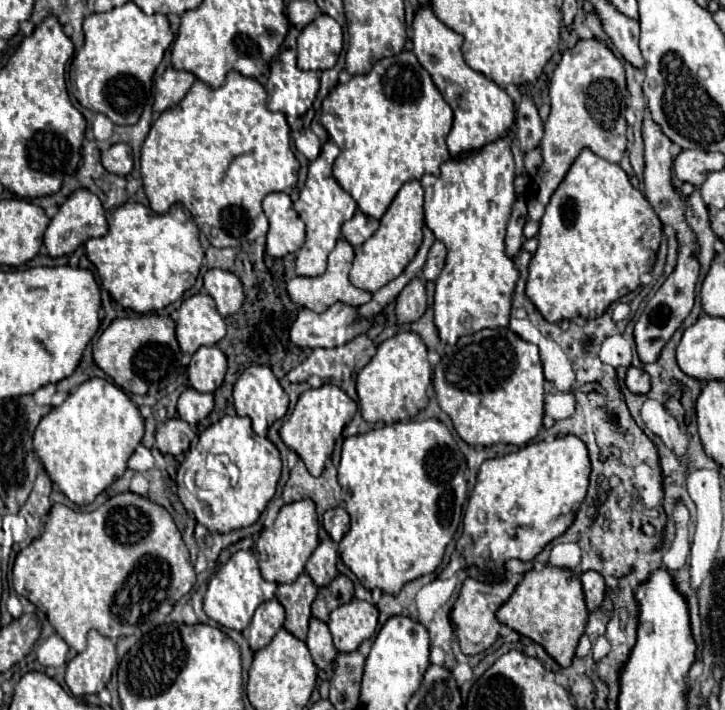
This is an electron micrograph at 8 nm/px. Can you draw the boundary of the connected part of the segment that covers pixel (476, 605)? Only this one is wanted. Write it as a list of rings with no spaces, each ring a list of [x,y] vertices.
[[[467,578],[463,582],[463,588],[461,588],[461,594],[451,610],[451,622],[455,626],[455,636],[461,644],[461,652],[467,654],[467,656],[473,656],[473,654],[481,654],[485,652],[499,636],[499,628],[501,624],[497,622],[495,618],[495,612],[509,600],[509,596],[513,594],[513,584],[511,582],[501,582],[501,584],[481,584],[477,580],[471,580]]]

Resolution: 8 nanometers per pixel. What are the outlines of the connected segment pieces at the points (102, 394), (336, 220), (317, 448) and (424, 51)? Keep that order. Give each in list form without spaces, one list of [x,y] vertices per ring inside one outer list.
[[[91,378],[69,398],[41,418],[33,434],[33,448],[51,482],[77,506],[91,504],[127,470],[127,460],[143,438],[139,408],[109,380]]]
[[[325,142],[325,146],[321,148],[321,154],[317,156],[317,160],[313,160],[309,164],[309,174],[307,174],[307,182],[303,186],[303,190],[299,192],[299,200],[295,202],[295,210],[299,214],[299,218],[305,222],[305,230],[307,230],[307,240],[305,244],[299,248],[299,252],[295,254],[295,272],[297,276],[307,276],[307,278],[315,278],[321,276],[327,268],[327,256],[333,250],[333,246],[337,244],[339,236],[341,236],[341,226],[343,222],[351,220],[351,216],[357,210],[355,200],[337,184],[337,180],[331,174],[331,166],[335,162],[335,158],[339,156],[339,148],[335,142]]]
[[[323,384],[317,390],[307,390],[299,396],[299,402],[289,416],[289,420],[281,426],[281,440],[285,446],[299,454],[299,458],[305,462],[307,470],[313,476],[319,476],[325,468],[325,462],[331,458],[337,438],[341,436],[343,428],[351,422],[351,416],[357,412],[357,404],[337,386]]]
[[[431,6],[417,10],[413,20],[413,54],[417,56],[419,64],[431,74],[437,90],[453,110],[453,128],[447,136],[447,146],[451,158],[455,160],[487,146],[489,142],[505,138],[515,122],[515,104],[509,94],[465,64],[461,44],[463,36],[437,20],[437,16],[431,12]]]

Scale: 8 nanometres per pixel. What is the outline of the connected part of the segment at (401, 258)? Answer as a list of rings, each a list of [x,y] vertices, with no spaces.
[[[413,180],[407,182],[397,192],[391,206],[381,218],[379,230],[355,250],[355,260],[349,274],[351,284],[373,294],[379,288],[383,288],[387,282],[391,282],[395,276],[399,276],[403,268],[413,260],[415,252],[419,250],[419,244],[423,240],[421,226],[423,226],[423,188],[417,180]]]

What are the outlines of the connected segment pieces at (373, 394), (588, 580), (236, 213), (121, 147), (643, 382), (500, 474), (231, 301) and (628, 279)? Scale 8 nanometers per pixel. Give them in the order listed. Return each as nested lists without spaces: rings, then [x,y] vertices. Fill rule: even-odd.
[[[399,332],[393,338],[379,344],[377,354],[357,374],[357,394],[361,416],[375,424],[391,424],[409,420],[427,408],[427,388],[431,384],[431,364],[427,360],[427,346],[415,332]]]
[[[583,572],[581,574],[581,584],[583,584],[583,594],[585,594],[585,604],[587,608],[593,612],[595,608],[601,606],[603,602],[603,594],[605,594],[605,582],[603,576],[599,576],[599,572]]]
[[[229,72],[227,78],[225,78],[225,84],[217,90],[209,90],[209,86],[205,86],[203,82],[195,82],[191,86],[191,90],[187,92],[187,96],[173,108],[173,110],[167,110],[163,112],[151,126],[143,146],[141,146],[141,178],[143,178],[143,188],[145,188],[145,194],[149,198],[149,206],[153,212],[157,214],[163,214],[167,212],[173,204],[181,204],[185,206],[199,230],[207,236],[207,240],[215,246],[215,248],[227,248],[227,246],[241,246],[243,242],[253,242],[257,236],[265,236],[267,234],[267,218],[261,210],[261,200],[271,194],[271,192],[281,192],[281,190],[287,190],[287,188],[293,188],[297,184],[297,172],[299,172],[299,162],[291,150],[291,140],[289,140],[289,124],[285,120],[285,116],[281,112],[271,112],[265,108],[265,100],[267,100],[267,92],[265,88],[253,80],[253,78],[245,78],[241,76],[239,72]]]
[[[119,142],[113,144],[103,156],[101,156],[101,164],[107,172],[117,174],[117,176],[127,176],[133,168],[133,158],[131,158],[131,150],[127,144]]]
[[[629,366],[627,376],[625,376],[625,384],[635,394],[647,394],[651,388],[649,386],[649,374],[643,368],[635,368],[635,366]]]
[[[577,436],[557,438],[553,442],[533,442],[525,448],[485,460],[477,474],[477,484],[469,496],[469,506],[463,518],[463,536],[459,538],[459,550],[475,556],[477,566],[483,566],[485,560],[507,562],[511,558],[529,562],[533,560],[551,540],[559,538],[573,522],[589,484],[591,462],[587,456],[585,444]],[[479,512],[485,514],[485,520],[479,520]]]
[[[207,270],[205,290],[215,300],[217,310],[223,318],[235,314],[245,300],[243,286],[241,286],[239,278],[225,270]]]
[[[585,148],[547,204],[537,234],[539,248],[529,262],[525,298],[535,304],[547,322],[561,322],[577,316],[585,320],[599,318],[613,302],[639,286],[641,274],[651,272],[655,264],[653,238],[661,238],[661,220],[647,198],[631,186],[621,166],[607,162]]]

